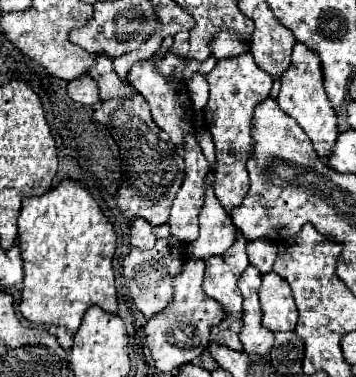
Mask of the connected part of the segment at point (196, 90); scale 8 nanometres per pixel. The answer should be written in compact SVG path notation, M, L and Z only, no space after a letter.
M194 75L194 79L188 83L188 91L190 91L194 109L200 113L208 101L208 83L206 83L204 75Z

